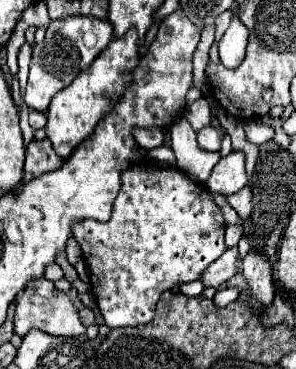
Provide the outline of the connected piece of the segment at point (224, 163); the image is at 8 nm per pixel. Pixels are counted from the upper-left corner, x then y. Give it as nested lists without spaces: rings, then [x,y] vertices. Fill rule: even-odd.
[[[231,152],[229,156],[221,158],[205,184],[211,192],[225,194],[225,196],[239,192],[247,184],[245,154],[243,152]]]

